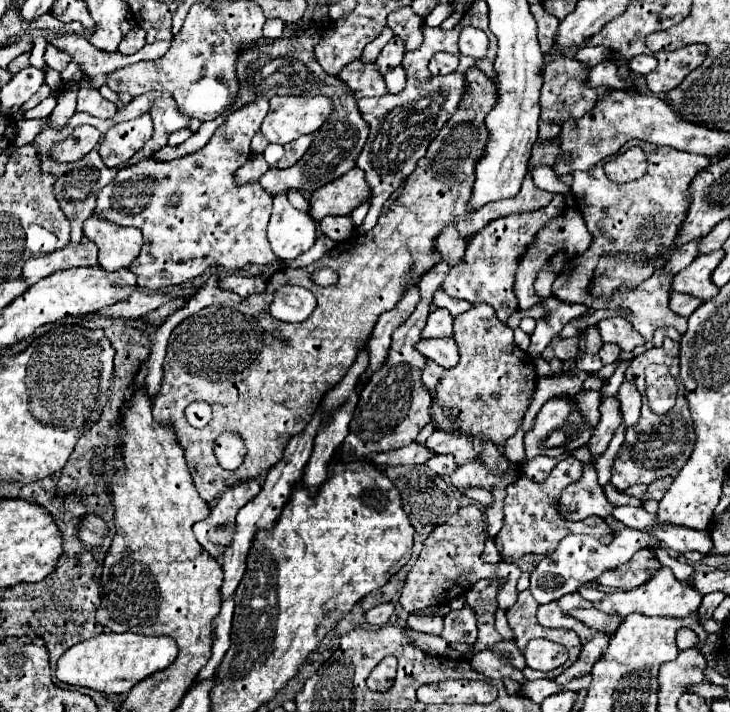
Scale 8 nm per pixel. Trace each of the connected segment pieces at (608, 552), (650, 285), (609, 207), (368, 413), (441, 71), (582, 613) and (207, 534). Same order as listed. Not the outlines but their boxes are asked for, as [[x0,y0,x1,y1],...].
[[529,527,657,603],[597,271,687,341],[553,139,709,305],[339,229,465,461],[429,53,459,75],[569,607,620,633],[193,481,261,561]]

